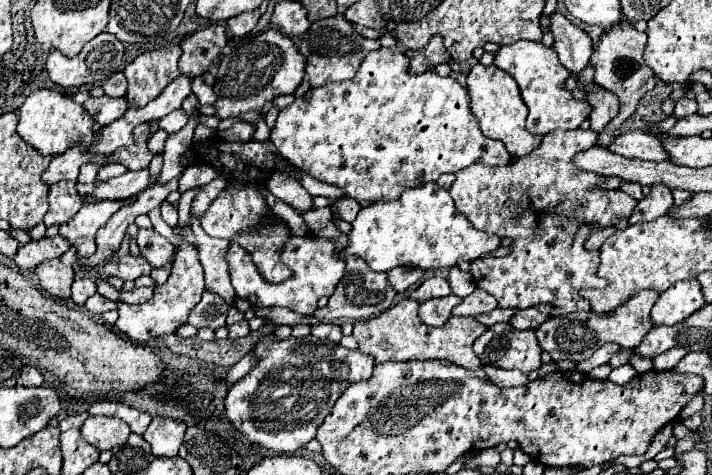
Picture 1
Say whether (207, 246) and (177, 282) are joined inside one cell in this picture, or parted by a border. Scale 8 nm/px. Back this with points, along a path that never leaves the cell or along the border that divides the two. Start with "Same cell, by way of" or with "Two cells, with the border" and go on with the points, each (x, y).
Two cells, with the border (197, 248), (202, 267), (205, 271), (205, 290)

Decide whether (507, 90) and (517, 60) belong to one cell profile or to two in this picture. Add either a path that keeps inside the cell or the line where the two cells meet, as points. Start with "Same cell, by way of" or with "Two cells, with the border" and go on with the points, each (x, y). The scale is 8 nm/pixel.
Two cells, with the border (493, 64), (516, 80), (522, 94), (522, 99), (528, 108), (528, 116), (525, 122), (526, 129), (532, 135), (543, 138)

